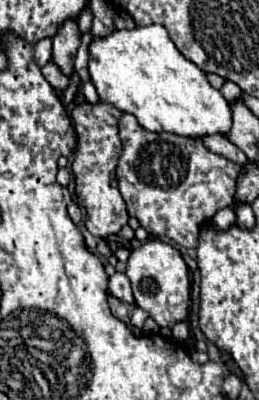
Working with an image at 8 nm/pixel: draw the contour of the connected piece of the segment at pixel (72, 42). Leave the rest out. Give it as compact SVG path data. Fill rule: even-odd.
M67 21L67 25L59 29L59 37L53 37L51 61L61 69L63 75L73 73L73 61L75 61L79 43L81 43L81 33L77 27L77 21Z

